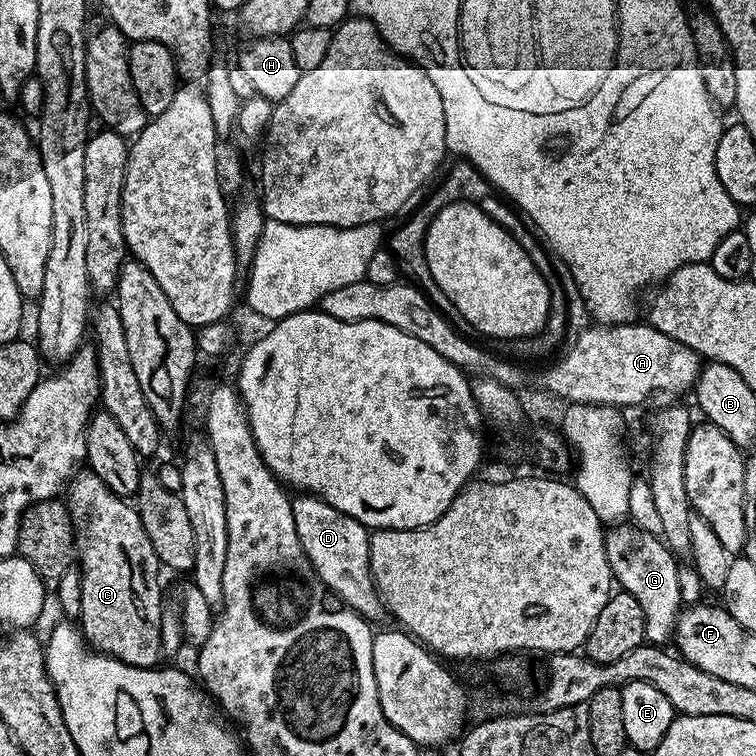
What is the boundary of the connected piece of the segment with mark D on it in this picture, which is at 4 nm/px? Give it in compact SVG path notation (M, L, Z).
M300 494L297 497L292 500L294 530L298 530L298 542L302 542L302 550L306 550L316 577L347 607L365 620L376 622L380 615L385 615L386 609L372 577L369 529L350 518L350 514L342 514L342 510L330 506L321 496Z

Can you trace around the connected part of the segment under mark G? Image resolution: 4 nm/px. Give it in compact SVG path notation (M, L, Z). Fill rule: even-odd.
M631 522L611 525L604 533L604 545L613 581L623 591L638 598L638 606L642 606L646 622L645 641L650 644L667 645L673 639L676 620L682 611L678 590L678 570L681 565L677 556L665 546L661 537L650 534Z

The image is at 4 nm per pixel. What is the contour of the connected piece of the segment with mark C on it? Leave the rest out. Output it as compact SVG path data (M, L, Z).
M81 470L72 477L66 489L66 504L71 511L75 531L78 533L78 571L82 606L78 617L79 627L87 643L95 651L113 656L135 668L155 668L162 660L162 610L166 603L160 597L162 565L135 507L125 497L115 496L91 470Z

